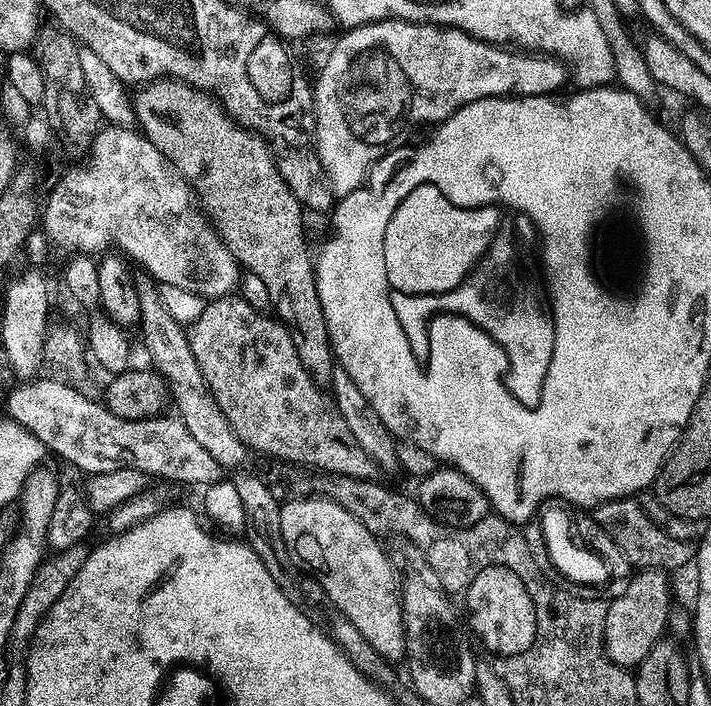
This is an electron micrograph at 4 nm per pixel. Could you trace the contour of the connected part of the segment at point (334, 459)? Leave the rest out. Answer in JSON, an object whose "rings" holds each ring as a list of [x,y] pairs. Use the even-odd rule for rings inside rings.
{"rings":[[[233,294],[205,303],[202,314],[187,329],[188,345],[194,350],[194,358],[198,358],[198,370],[202,370],[202,378],[206,378],[206,386],[210,386],[214,394],[214,402],[222,406],[222,414],[226,414],[237,438],[253,453],[265,452],[276,462],[311,466],[334,476],[373,479],[377,475],[377,462],[358,444],[358,438],[350,434],[350,426],[346,426],[346,418],[338,414],[331,395],[302,366],[298,350],[294,350],[291,331],[269,316],[251,308],[240,294]]]}

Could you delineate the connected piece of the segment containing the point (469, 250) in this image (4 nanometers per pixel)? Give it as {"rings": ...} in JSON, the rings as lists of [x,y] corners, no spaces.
{"rings":[[[433,184],[415,187],[386,226],[383,258],[389,289],[416,296],[456,288],[487,252],[501,215],[497,205],[454,204]]]}

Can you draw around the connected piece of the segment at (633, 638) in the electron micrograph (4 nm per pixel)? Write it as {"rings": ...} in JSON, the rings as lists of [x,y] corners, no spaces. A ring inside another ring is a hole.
{"rings":[[[645,568],[635,573],[636,577],[628,580],[626,590],[621,596],[611,598],[608,613],[606,614],[606,626],[604,627],[604,650],[607,652],[613,664],[619,668],[635,669],[650,654],[657,640],[665,635],[664,627],[668,624],[668,607],[672,604],[672,592],[668,589],[667,571],[659,568]]]}

